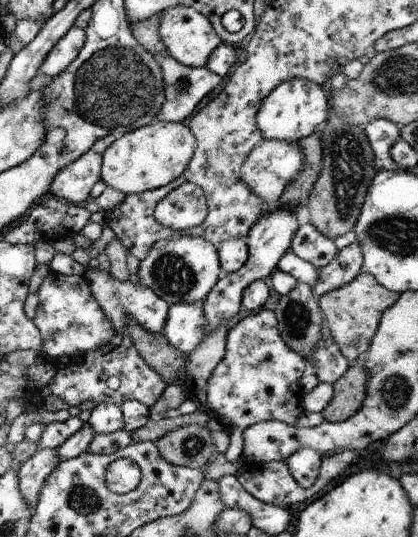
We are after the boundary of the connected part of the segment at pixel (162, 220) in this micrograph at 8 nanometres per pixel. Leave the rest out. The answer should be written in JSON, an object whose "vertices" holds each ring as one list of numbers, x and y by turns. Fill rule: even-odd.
{"vertices":[[185,183,171,191,156,207,155,217,163,227,182,232,201,225,207,213,203,189,199,185]]}

